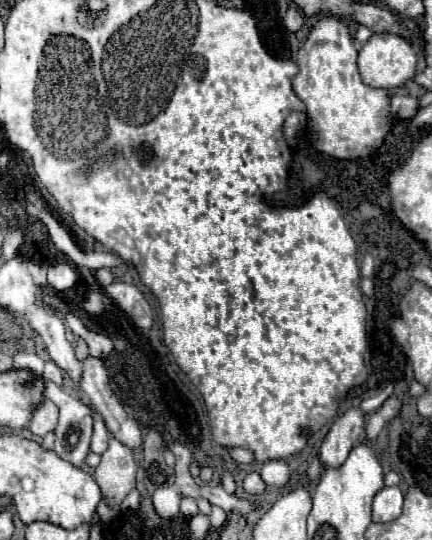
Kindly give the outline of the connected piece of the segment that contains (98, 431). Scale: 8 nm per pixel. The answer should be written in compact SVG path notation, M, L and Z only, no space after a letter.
M94 411L94 435L92 435L90 451L102 455L102 451L106 451L106 447L108 447L108 439L110 439L110 433L106 429L106 423L102 423L102 415L98 415Z

